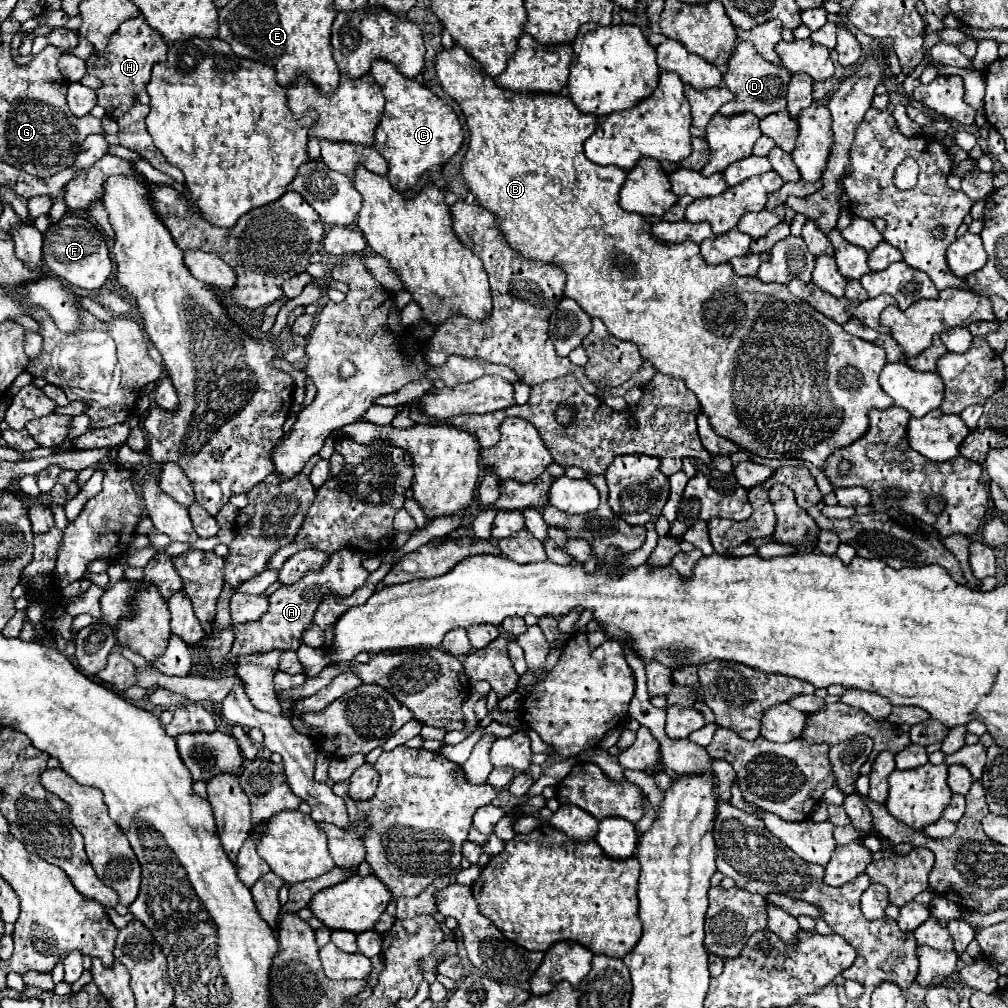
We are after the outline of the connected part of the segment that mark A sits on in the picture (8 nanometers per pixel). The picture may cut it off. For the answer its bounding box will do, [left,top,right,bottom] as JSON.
[232,550,368,656]

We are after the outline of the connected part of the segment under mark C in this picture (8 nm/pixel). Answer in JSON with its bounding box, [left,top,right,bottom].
[370,60,464,192]

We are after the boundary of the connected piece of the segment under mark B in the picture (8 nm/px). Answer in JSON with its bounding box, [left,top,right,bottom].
[436,46,892,468]

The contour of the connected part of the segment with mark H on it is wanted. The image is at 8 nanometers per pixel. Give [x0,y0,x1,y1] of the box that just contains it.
[88,16,168,120]

